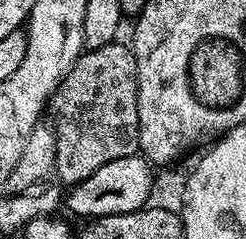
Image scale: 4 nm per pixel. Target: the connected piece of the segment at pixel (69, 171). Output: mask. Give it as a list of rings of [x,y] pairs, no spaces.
[[[120,43],[87,49],[52,93],[50,104],[56,107],[56,173],[61,185],[71,186],[90,178],[98,166],[106,166],[114,158],[137,155],[140,123],[136,56],[127,43]]]

